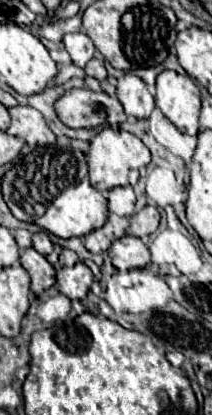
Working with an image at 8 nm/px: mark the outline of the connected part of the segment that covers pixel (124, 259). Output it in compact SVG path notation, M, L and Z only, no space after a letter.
M123 236L109 248L109 258L113 260L113 266L117 270L143 268L149 264L149 248L143 244L141 238Z

